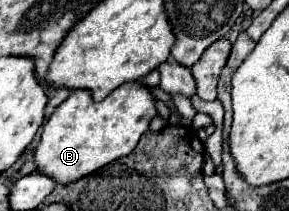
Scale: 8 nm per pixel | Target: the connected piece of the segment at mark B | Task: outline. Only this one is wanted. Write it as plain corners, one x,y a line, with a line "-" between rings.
139,82
119,86
101,102
91,102
89,90
75,90
55,108
49,122
43,126
41,142
33,152
37,172
51,176
51,180
63,186
85,178
105,164
127,156
137,146
155,114
155,98

